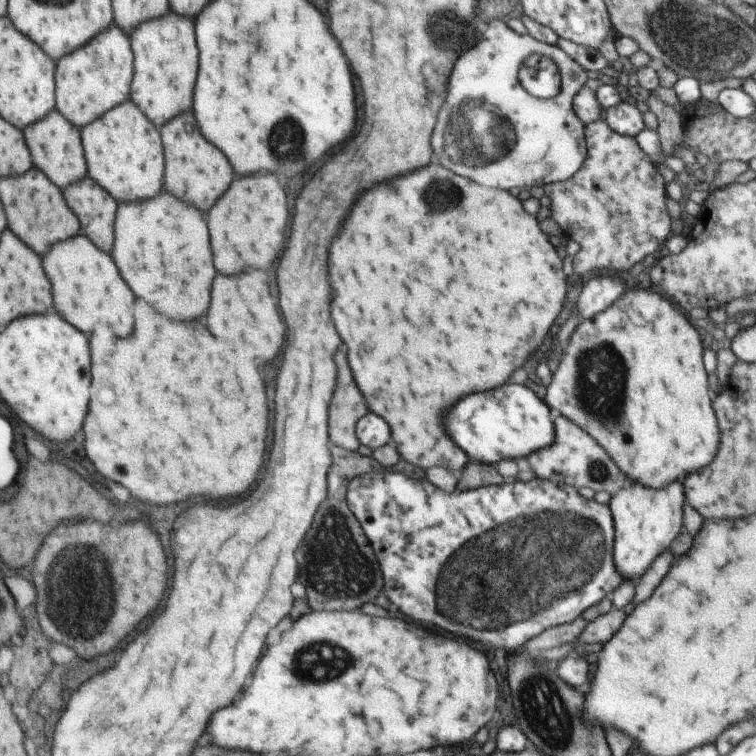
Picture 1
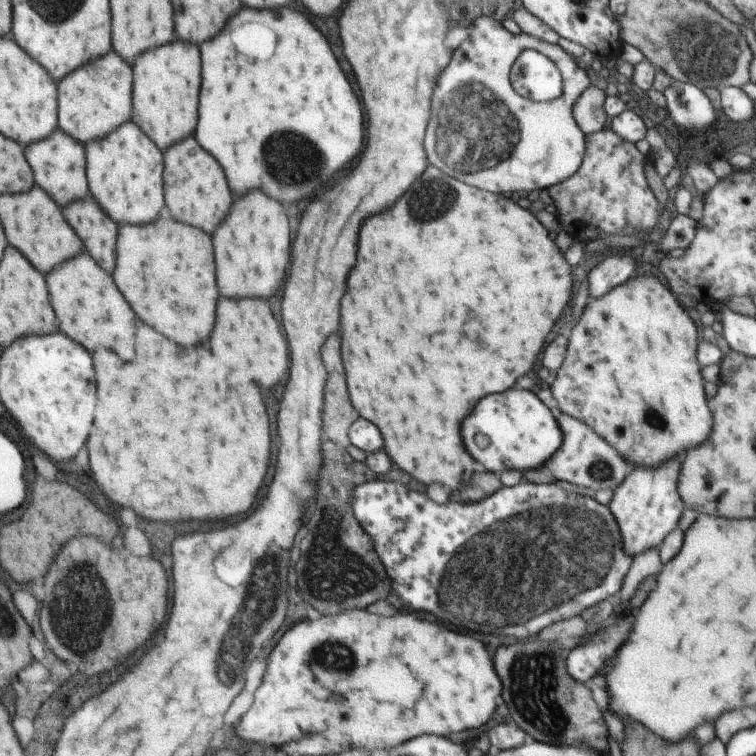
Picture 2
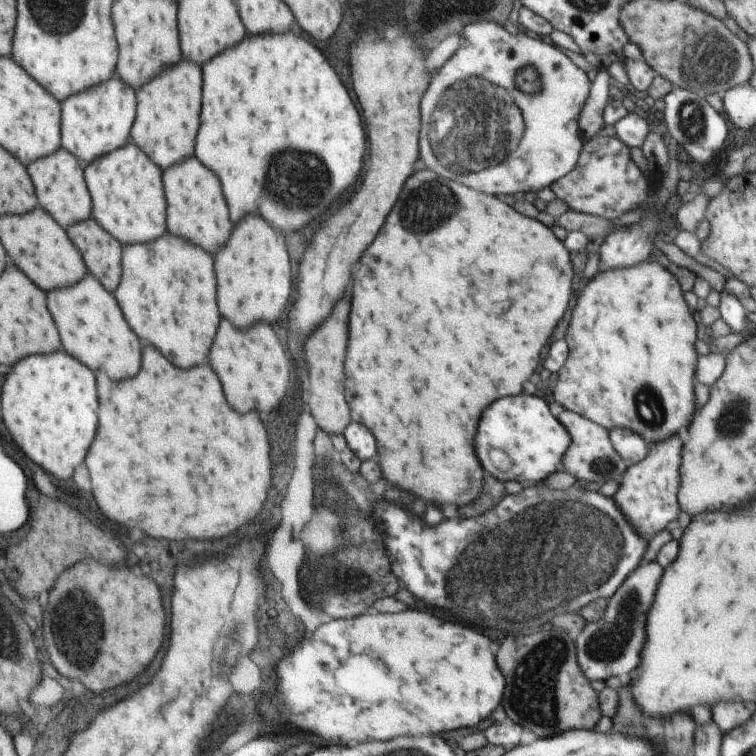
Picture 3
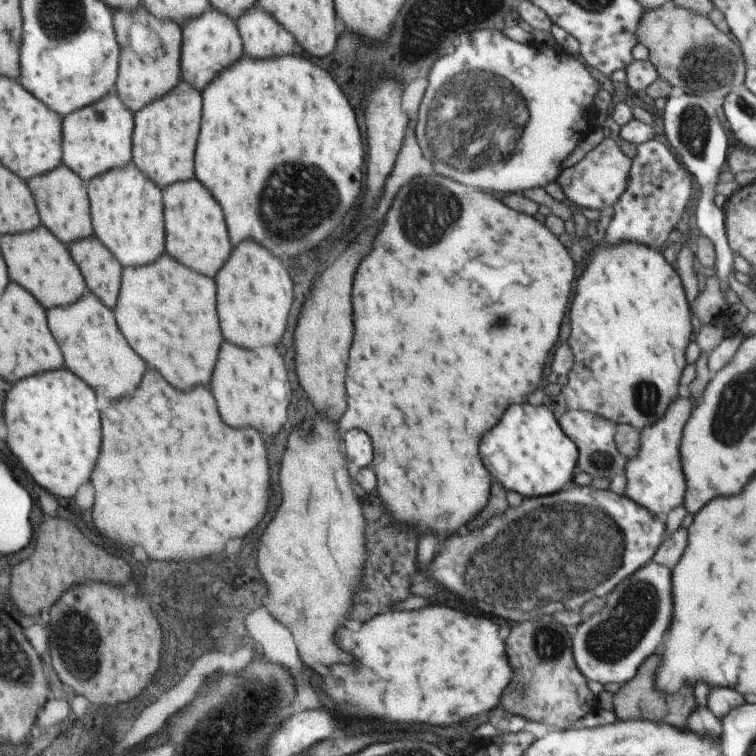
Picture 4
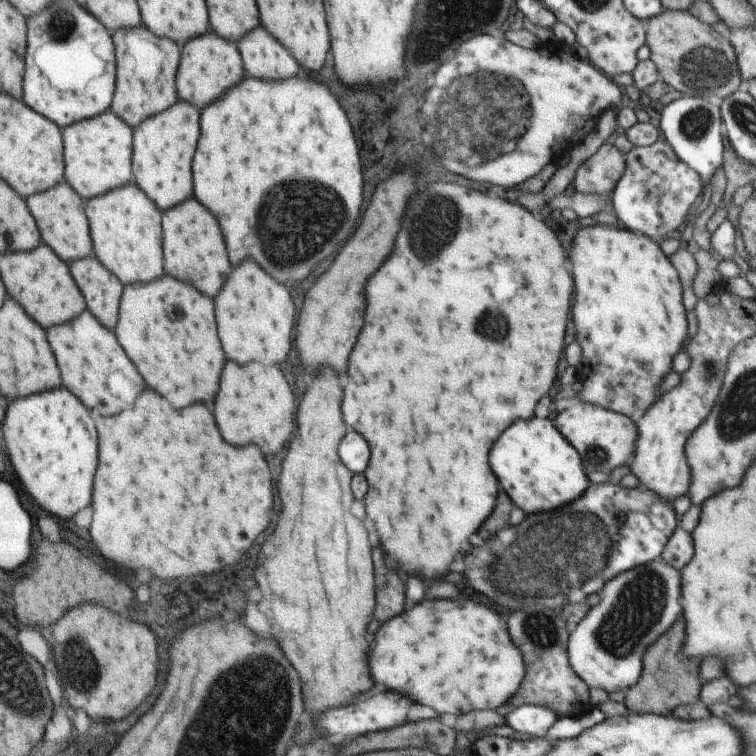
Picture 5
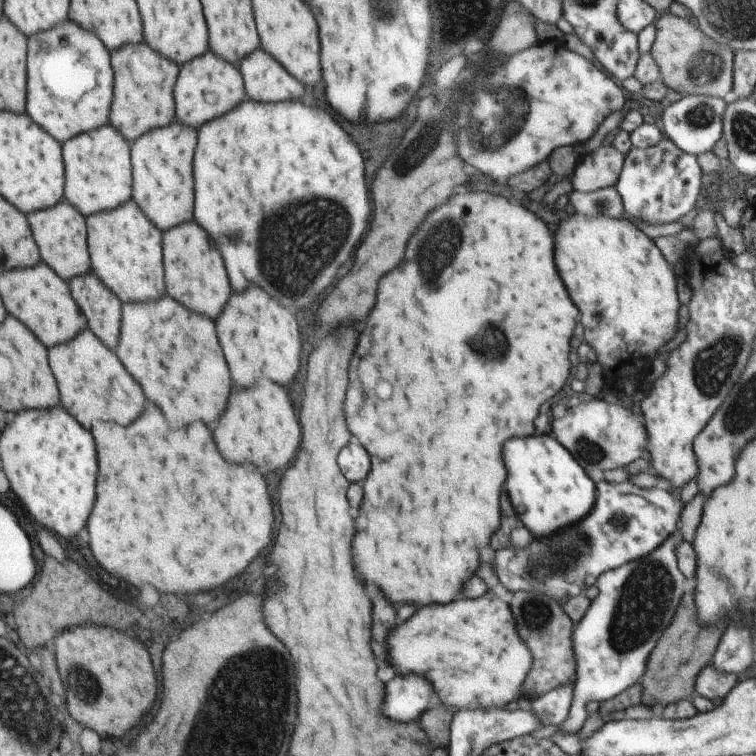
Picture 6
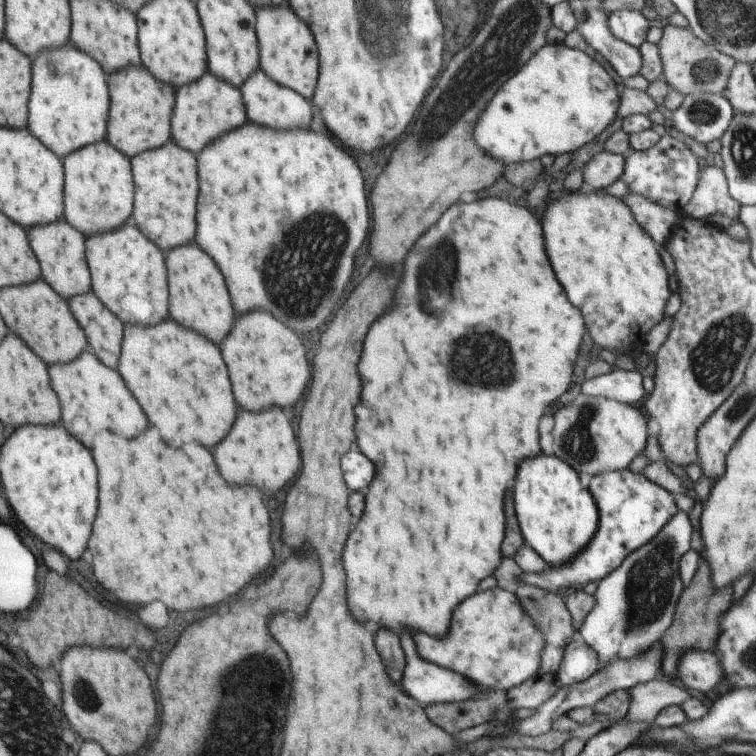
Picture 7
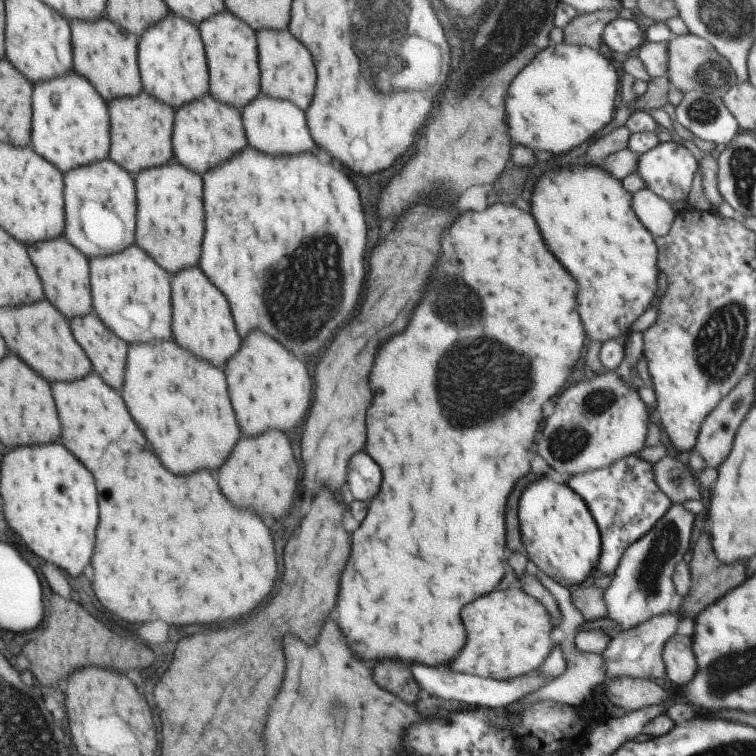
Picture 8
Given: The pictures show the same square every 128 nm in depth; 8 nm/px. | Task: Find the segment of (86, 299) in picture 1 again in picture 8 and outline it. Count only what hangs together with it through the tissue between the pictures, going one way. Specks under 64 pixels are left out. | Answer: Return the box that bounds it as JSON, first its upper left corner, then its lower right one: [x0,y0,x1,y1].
[52,371,146,470]

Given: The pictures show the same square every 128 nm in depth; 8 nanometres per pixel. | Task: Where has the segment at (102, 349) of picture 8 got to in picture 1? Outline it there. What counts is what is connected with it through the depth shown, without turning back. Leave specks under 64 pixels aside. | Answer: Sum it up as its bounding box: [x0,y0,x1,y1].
[66,175,119,252]

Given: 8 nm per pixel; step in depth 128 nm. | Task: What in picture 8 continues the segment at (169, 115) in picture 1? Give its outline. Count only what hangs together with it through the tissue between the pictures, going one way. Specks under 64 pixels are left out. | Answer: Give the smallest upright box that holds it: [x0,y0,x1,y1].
[136,157,204,276]

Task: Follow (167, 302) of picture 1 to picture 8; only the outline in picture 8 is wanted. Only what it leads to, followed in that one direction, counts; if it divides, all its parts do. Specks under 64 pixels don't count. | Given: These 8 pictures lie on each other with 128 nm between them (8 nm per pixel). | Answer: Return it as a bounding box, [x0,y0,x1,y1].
[125,342,240,474]

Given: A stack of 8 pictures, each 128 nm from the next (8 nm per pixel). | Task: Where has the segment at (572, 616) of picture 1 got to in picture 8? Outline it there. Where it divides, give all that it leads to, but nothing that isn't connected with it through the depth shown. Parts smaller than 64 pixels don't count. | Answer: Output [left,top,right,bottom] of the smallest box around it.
[566,455,673,576]

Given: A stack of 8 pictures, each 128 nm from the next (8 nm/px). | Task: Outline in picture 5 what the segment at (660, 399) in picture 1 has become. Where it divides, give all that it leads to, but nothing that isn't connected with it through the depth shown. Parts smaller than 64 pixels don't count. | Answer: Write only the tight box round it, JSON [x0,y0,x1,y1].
[570,223,688,418]

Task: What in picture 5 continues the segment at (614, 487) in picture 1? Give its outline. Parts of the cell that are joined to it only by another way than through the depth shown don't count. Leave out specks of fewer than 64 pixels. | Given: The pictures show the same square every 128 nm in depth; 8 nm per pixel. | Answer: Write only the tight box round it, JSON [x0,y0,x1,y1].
[552,401,638,476]

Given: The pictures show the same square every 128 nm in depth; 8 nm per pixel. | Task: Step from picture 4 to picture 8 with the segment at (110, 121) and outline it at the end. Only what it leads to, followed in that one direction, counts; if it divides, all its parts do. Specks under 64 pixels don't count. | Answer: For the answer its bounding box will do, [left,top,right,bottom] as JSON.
[63,159,136,258]

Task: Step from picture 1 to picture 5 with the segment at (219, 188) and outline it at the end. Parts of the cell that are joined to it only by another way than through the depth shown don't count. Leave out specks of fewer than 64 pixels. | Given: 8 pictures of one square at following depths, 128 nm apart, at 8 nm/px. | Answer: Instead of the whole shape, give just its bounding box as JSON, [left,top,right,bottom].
[163,196,230,296]

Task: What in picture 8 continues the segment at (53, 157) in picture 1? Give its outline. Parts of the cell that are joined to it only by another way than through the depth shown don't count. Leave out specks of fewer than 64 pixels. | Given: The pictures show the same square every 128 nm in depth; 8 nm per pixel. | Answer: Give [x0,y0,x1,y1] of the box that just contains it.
[30,235,93,318]

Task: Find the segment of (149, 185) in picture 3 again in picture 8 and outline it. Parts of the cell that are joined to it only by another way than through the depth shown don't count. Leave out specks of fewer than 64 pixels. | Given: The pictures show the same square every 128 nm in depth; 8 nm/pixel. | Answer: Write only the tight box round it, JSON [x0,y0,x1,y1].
[89,244,172,344]

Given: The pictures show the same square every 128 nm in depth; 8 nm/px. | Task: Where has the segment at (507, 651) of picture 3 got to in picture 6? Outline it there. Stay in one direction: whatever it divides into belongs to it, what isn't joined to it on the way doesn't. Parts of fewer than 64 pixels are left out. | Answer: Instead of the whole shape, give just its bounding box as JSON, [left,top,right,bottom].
[509,590,576,699]

